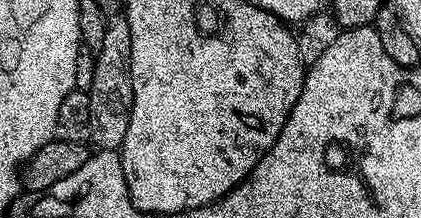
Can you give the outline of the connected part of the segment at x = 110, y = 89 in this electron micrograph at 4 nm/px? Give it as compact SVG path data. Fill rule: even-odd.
M115 19L115 23L107 23L105 38L101 49L95 52L95 68L93 69L93 85L90 89L89 113L91 114L90 142L104 151L119 151L125 141L125 129L131 116L133 105L133 81L131 80L131 38L129 37L129 21Z

